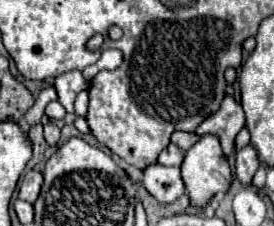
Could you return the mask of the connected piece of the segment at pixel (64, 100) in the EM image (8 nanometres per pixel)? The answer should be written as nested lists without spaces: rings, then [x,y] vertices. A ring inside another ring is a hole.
[[[70,70],[70,72],[64,72],[60,76],[56,76],[56,92],[58,92],[58,102],[66,108],[66,112],[74,112],[74,98],[76,98],[76,92],[80,90],[86,90],[86,80],[82,76],[80,70]]]

